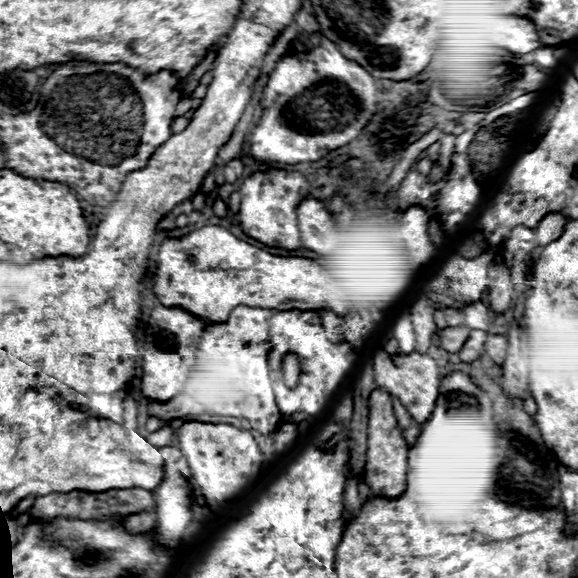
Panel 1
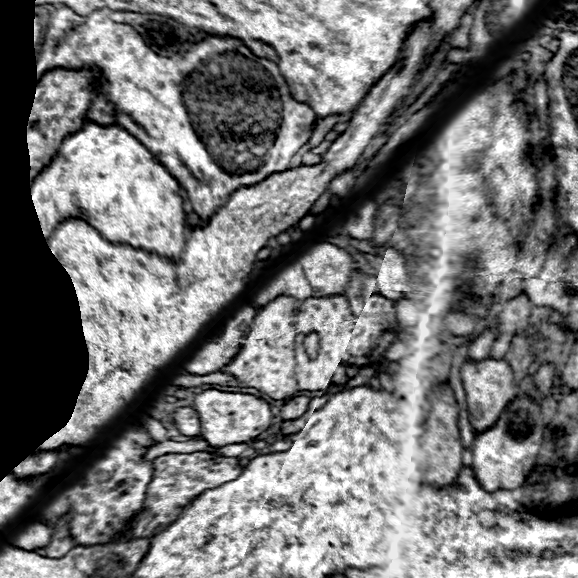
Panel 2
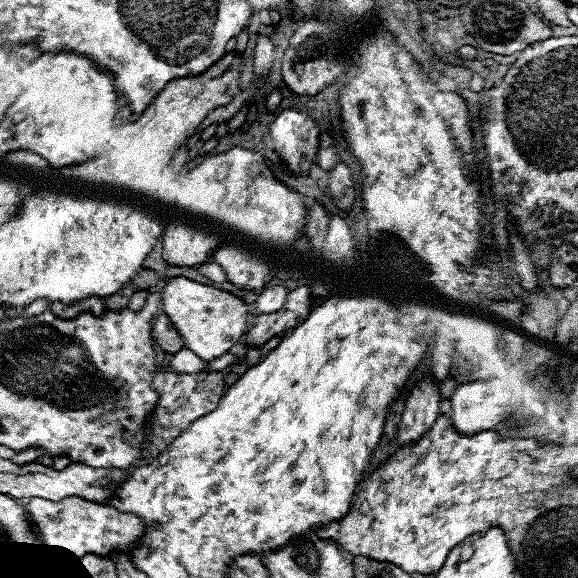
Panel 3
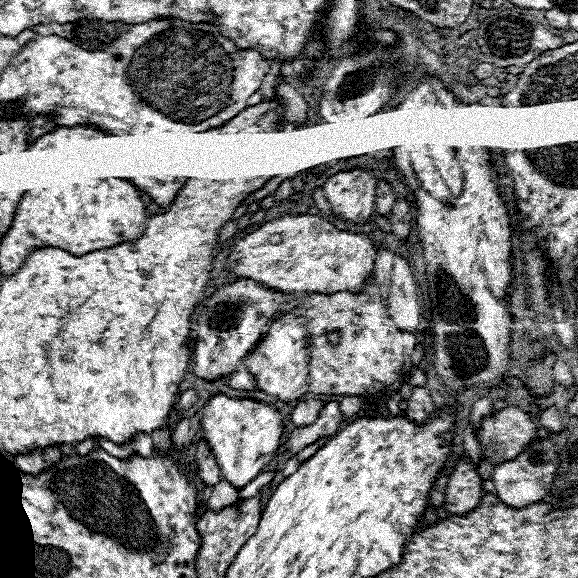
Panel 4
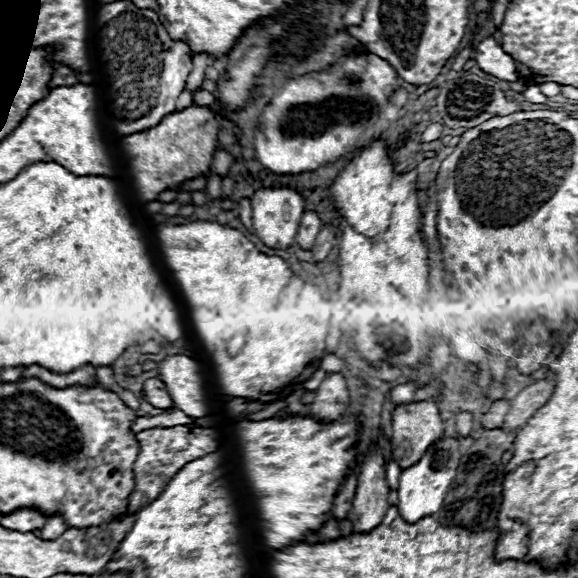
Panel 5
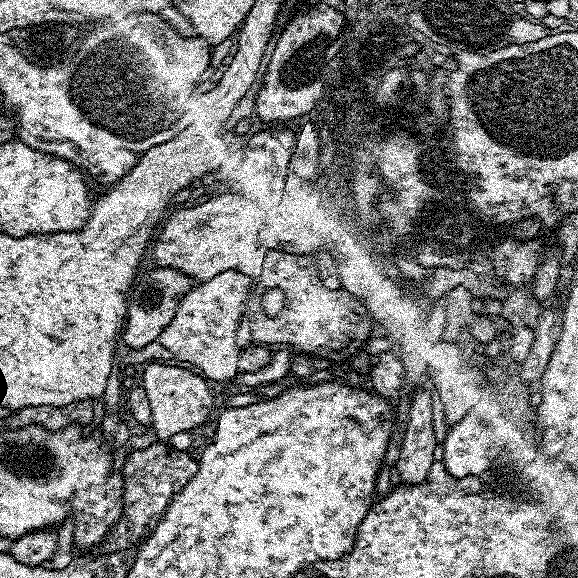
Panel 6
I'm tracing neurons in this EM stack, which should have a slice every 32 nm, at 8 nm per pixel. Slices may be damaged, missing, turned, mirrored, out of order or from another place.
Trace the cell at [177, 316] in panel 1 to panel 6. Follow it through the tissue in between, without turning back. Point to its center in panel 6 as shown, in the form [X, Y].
[155, 305]

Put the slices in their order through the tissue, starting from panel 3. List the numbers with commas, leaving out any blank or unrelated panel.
3, 4, 5, 2, 6, 1

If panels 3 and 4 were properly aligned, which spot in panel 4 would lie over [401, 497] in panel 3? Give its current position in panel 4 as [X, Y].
[462, 556]

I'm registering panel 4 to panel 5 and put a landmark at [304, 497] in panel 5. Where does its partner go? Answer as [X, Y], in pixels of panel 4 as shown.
[410, 486]

